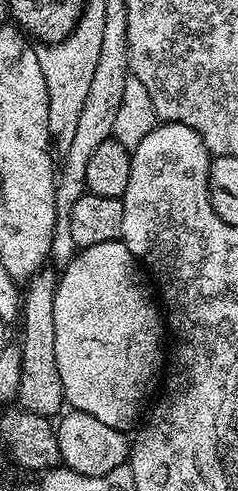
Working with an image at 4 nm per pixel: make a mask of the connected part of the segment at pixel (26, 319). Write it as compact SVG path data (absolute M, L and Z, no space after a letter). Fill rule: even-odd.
M43 267L30 278L30 294L24 297L24 312L21 314L22 370L20 391L16 401L23 410L40 417L54 419L63 412L66 405L64 383L60 383L60 367L56 367L56 327L54 326L54 296L58 290L59 276L53 268Z

